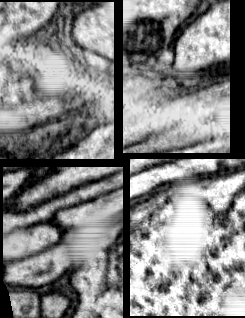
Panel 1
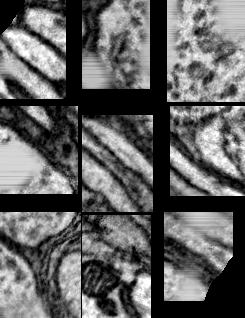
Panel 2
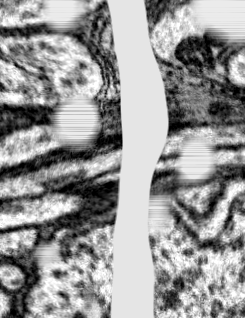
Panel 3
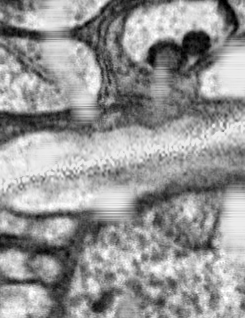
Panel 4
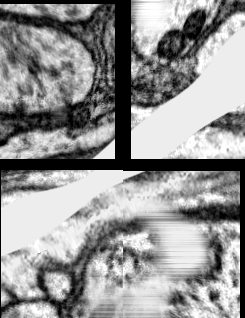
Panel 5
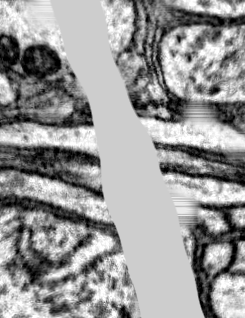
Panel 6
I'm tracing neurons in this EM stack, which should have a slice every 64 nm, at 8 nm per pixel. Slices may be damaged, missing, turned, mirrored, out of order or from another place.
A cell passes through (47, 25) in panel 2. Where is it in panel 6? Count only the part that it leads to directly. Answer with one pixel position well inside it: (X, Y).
(211, 220)

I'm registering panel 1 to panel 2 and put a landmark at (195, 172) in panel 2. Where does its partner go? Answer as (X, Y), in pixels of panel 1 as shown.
(213, 163)

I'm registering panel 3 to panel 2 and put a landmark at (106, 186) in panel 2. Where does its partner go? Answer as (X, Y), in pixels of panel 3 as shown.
(113, 138)

